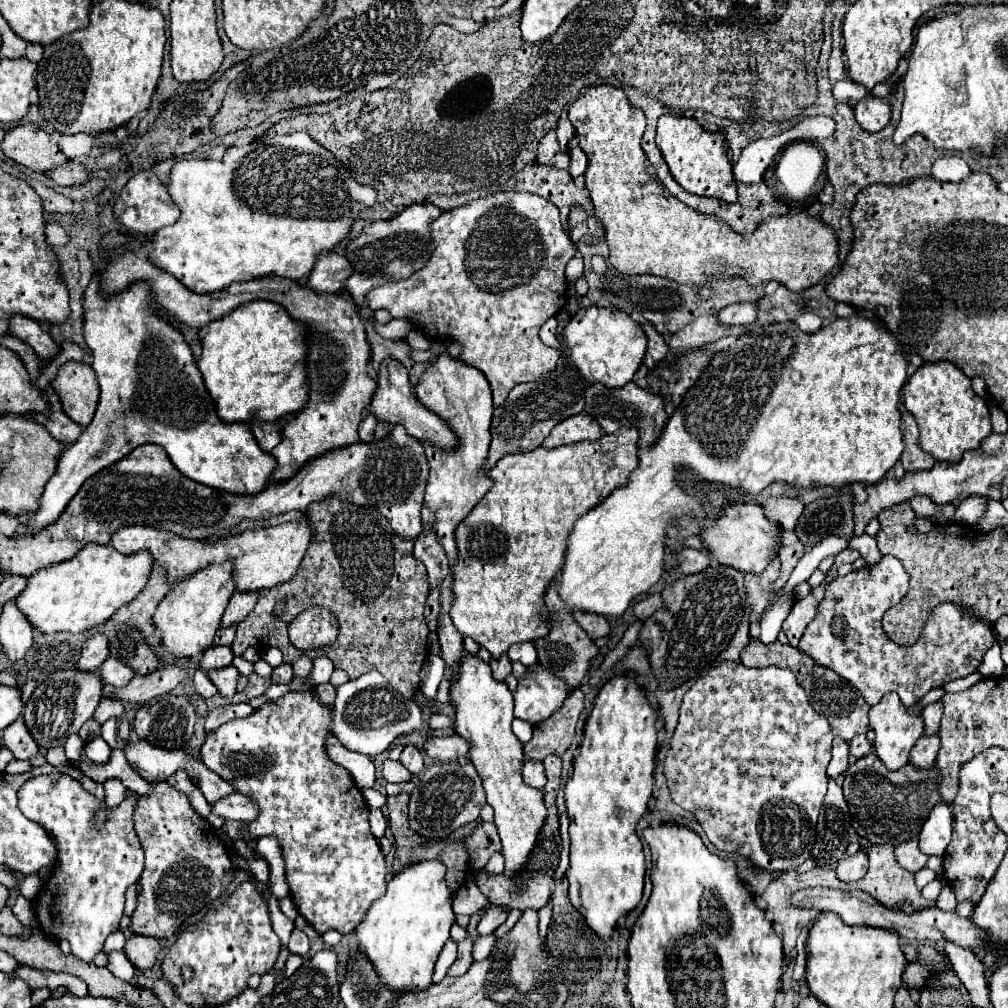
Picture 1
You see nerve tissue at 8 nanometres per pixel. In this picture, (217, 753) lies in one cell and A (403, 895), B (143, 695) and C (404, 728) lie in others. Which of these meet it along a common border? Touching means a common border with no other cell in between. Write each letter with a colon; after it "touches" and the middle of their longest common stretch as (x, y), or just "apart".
A: touches (373, 903)
B: apart
C: touches (331, 721)

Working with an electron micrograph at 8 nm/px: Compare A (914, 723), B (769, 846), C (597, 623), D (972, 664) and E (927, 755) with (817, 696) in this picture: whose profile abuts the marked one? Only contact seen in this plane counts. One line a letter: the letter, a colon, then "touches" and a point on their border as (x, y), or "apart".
A: touches (868, 717)
B: touches (800, 685)
C: apart
D: touches (836, 673)
E: apart

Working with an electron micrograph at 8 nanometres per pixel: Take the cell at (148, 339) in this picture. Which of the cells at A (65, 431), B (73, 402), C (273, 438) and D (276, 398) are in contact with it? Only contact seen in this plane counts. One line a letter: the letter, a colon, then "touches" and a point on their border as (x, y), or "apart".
A: touches (77, 439)
B: touches (99, 393)
C: touches (258, 442)
D: touches (213, 401)

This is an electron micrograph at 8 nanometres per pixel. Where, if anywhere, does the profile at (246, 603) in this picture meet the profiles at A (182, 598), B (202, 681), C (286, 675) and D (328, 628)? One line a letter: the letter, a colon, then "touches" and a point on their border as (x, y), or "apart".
A: touches (224, 609)
B: apart
C: apart
D: apart

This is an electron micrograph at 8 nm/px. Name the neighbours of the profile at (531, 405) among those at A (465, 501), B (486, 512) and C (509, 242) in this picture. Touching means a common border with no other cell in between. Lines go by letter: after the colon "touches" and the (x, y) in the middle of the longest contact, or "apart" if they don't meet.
A: touches (490, 440)
B: touches (512, 454)
C: touches (525, 382)

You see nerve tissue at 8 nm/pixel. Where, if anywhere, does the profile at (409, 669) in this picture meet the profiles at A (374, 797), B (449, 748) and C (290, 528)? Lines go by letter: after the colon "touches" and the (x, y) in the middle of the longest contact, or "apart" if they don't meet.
A: apart
B: apart
C: touches (300, 562)

